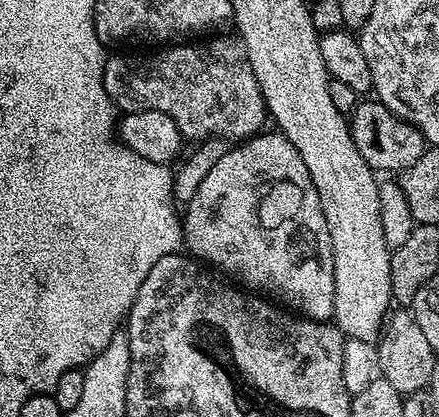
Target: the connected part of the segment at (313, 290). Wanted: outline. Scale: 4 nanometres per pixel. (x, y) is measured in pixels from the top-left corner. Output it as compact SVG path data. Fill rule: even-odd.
M265 130L261 134L265 138L265 152L261 152L261 164L257 164L257 156L253 156L253 152L245 152L243 142L237 146L241 150L241 156L237 156L237 160L241 160L241 164L233 164L233 160L229 160L229 153L226 150L223 158L219 158L221 164L215 162L217 172L212 170L207 173L207 178L203 178L203 182L199 186L199 190L195 190L195 194L183 208L183 244L194 257L200 258L202 261L210 260L217 268L222 268L225 272L230 272L234 276L234 281L240 282L242 285L248 286L253 290L260 290L262 293L274 292L278 296L278 301L284 302L290 309L299 310L300 315L311 319L329 322L333 320L333 307L335 306L335 274L333 273L333 251L331 250L331 236L327 230L327 218L323 214L323 206L319 194L315 190L315 186L311 182L311 174L307 174L307 166L303 162L303 158L299 158L299 150L295 150L295 146L289 144L286 136L282 136L276 130ZM269 160L273 160L273 172L277 172L277 164L285 164L285 168L281 168L281 172L277 172L277 176L281 176L281 180L285 180L285 184L277 184L277 176L269 176ZM225 168L229 168L229 172L233 172L233 168L237 168L237 172L241 172L241 176L225 176ZM253 172L265 172L265 176L269 176L269 180L273 180L273 188L269 188L269 180L261 180L261 184L265 184L265 188L253 188L253 180L249 180L249 176L253 176Z

